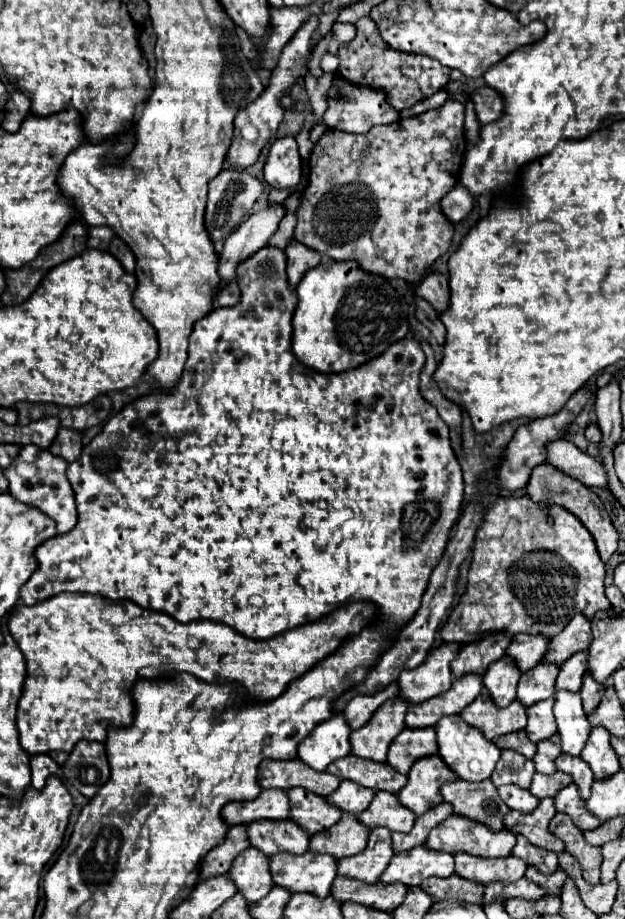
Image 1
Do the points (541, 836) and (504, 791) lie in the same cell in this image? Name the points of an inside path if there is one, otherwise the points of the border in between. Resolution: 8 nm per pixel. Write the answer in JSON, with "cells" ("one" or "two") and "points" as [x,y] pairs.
{"cells":"two","points":[[509,809],[519,810],[520,812],[533,812],[538,807],[540,799]]}

